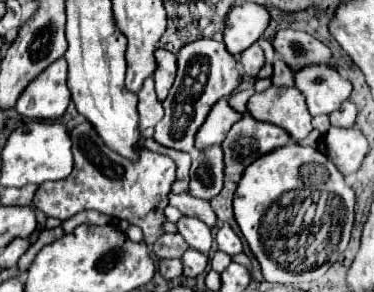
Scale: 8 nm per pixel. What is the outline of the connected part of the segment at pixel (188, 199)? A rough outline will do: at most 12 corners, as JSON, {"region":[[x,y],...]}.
{"region":[[170,193],[170,205],[182,215],[198,217],[208,227],[218,225],[210,201],[188,193]]}

